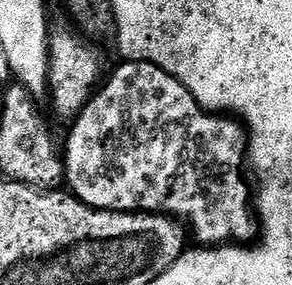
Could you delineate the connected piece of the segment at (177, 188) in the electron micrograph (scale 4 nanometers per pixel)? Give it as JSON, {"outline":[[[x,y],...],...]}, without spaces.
{"outline":[[[131,60],[120,66],[122,68],[114,70],[113,77],[109,81],[106,79],[100,85],[99,91],[85,105],[80,116],[76,117],[74,124],[77,125],[74,126],[73,134],[69,138],[69,149],[66,147],[63,152],[68,191],[87,206],[98,208],[104,212],[155,212],[158,216],[174,218],[189,216],[190,225],[188,224],[188,227],[191,232],[191,227],[193,227],[193,232],[197,235],[199,242],[198,245],[201,246],[225,246],[230,242],[237,246],[248,245],[258,235],[259,220],[255,215],[254,205],[251,203],[251,184],[249,188],[248,182],[245,181],[245,168],[247,172],[247,157],[249,155],[249,133],[244,123],[225,114],[210,114],[204,110],[193,112],[195,101],[191,90],[187,90],[187,86],[183,86],[183,82],[179,82],[176,76],[167,74],[167,70],[163,70],[151,62]]]}

